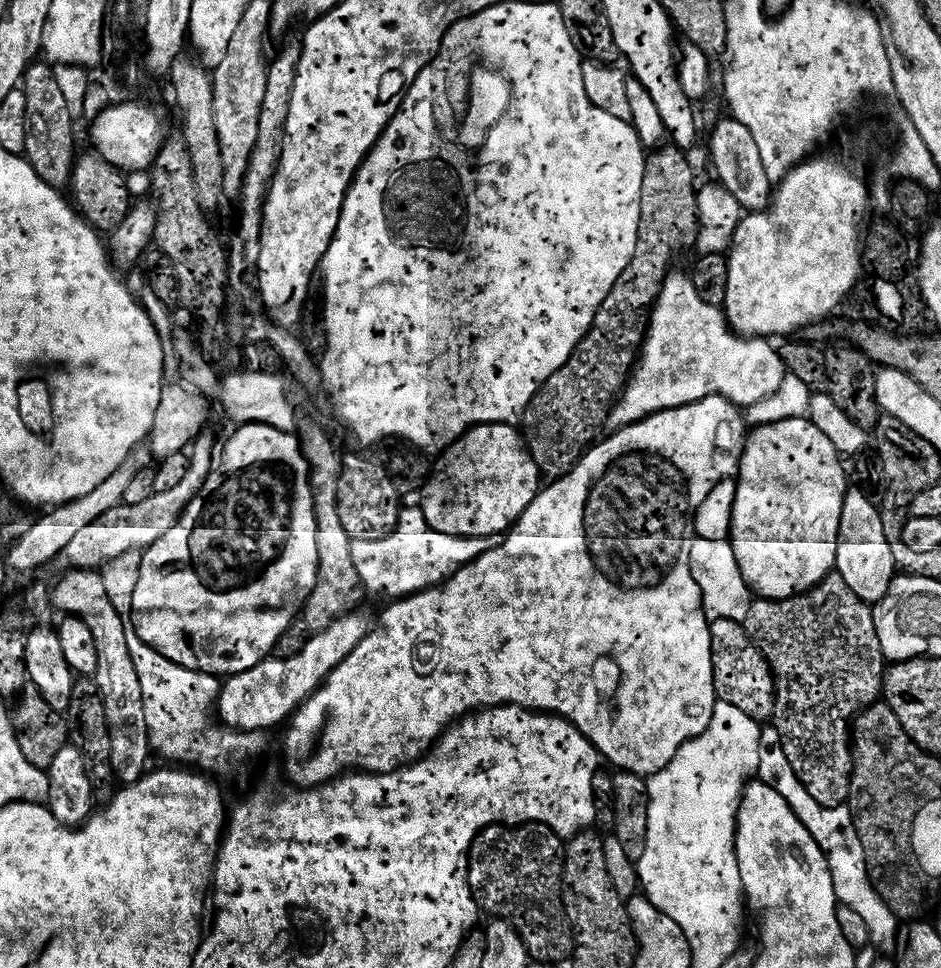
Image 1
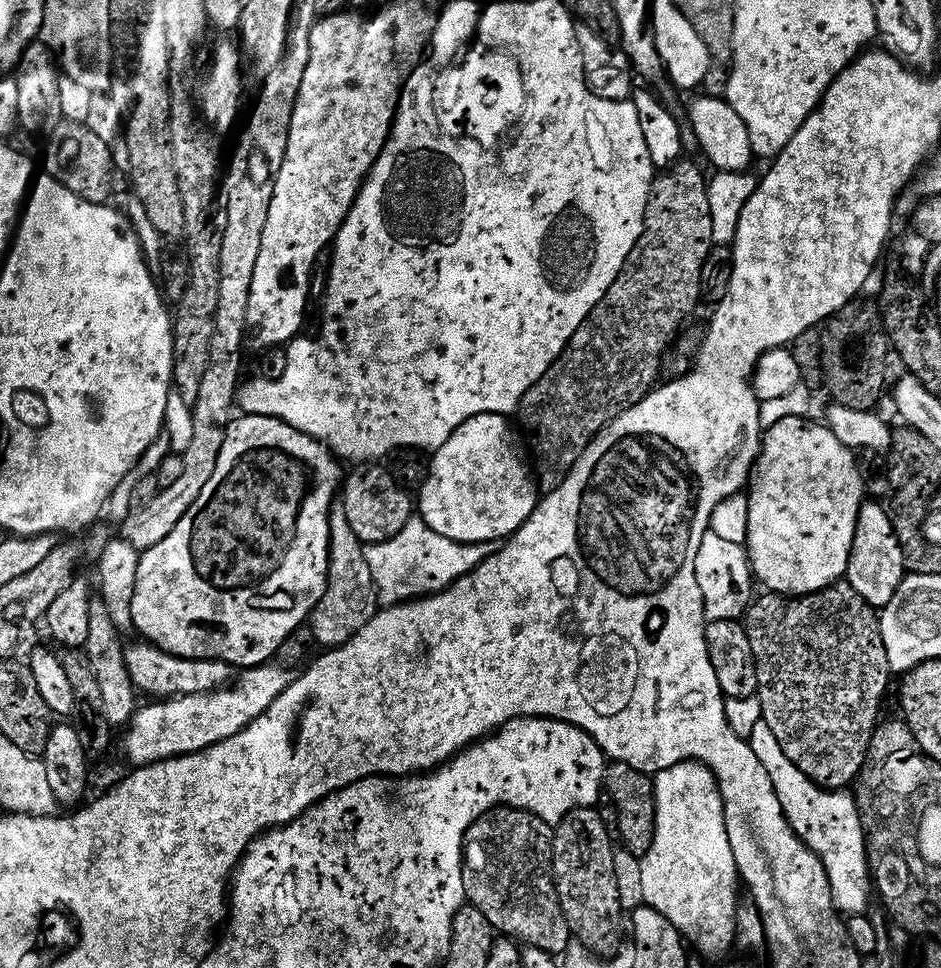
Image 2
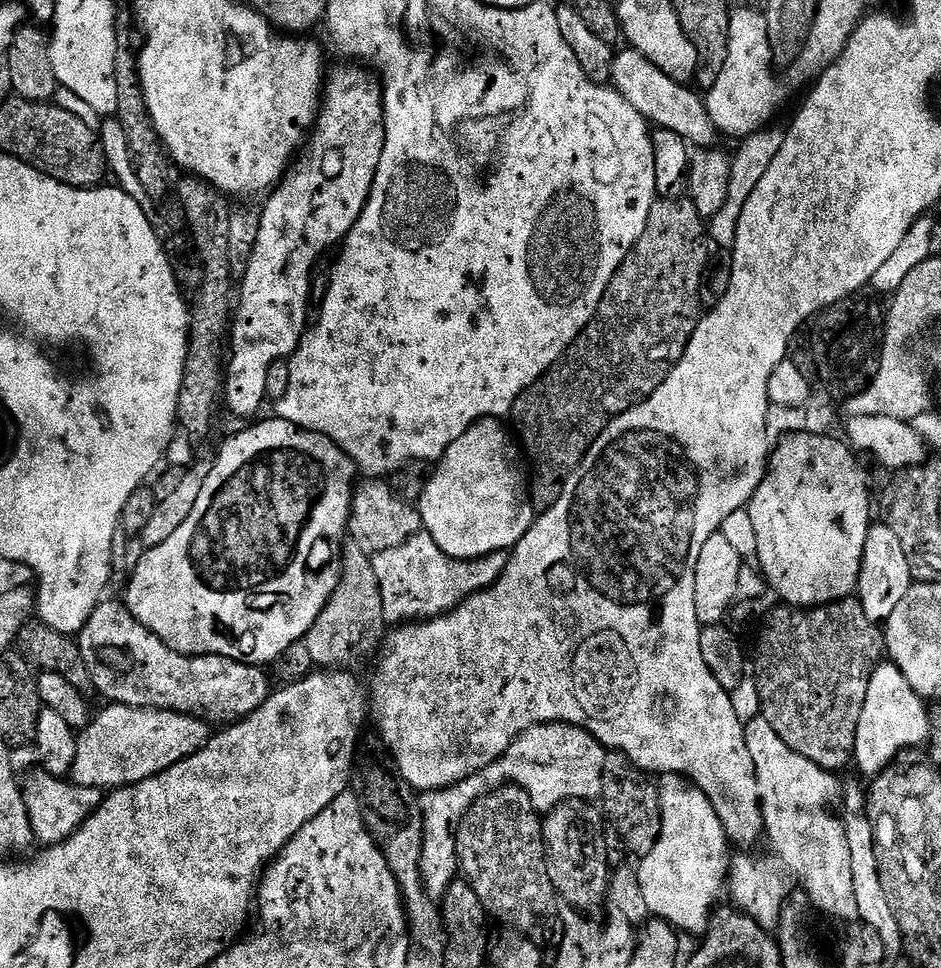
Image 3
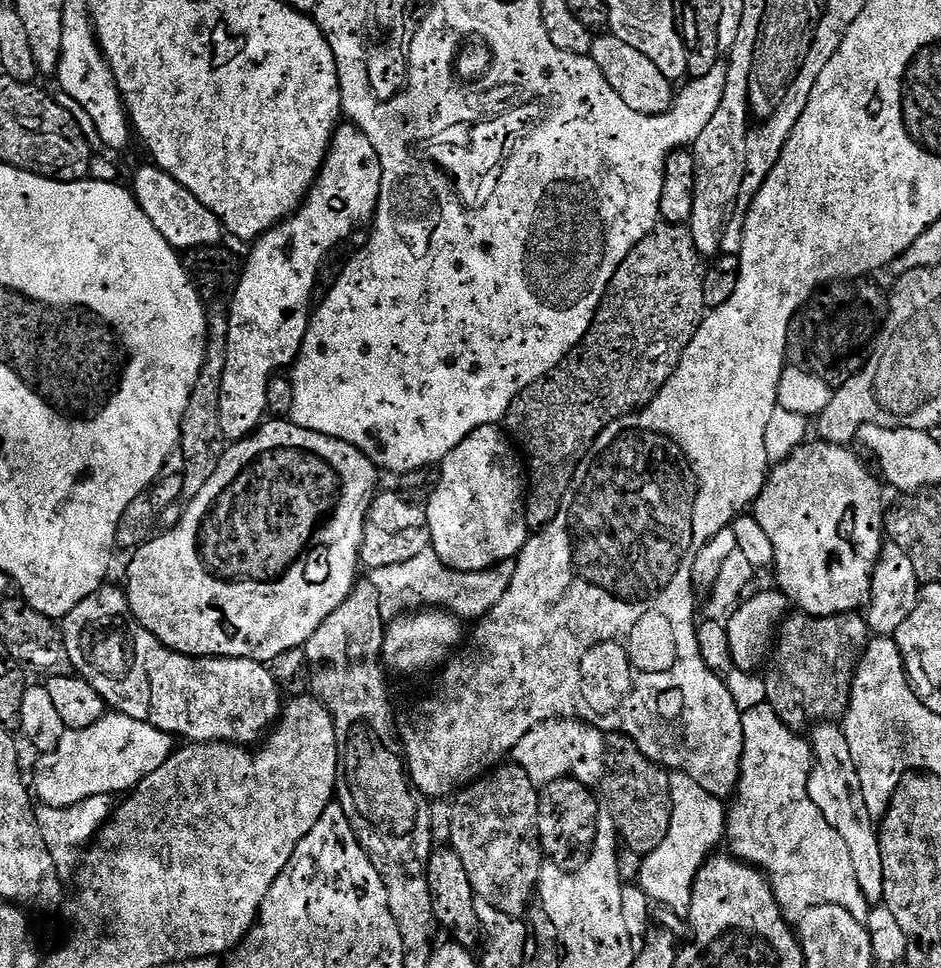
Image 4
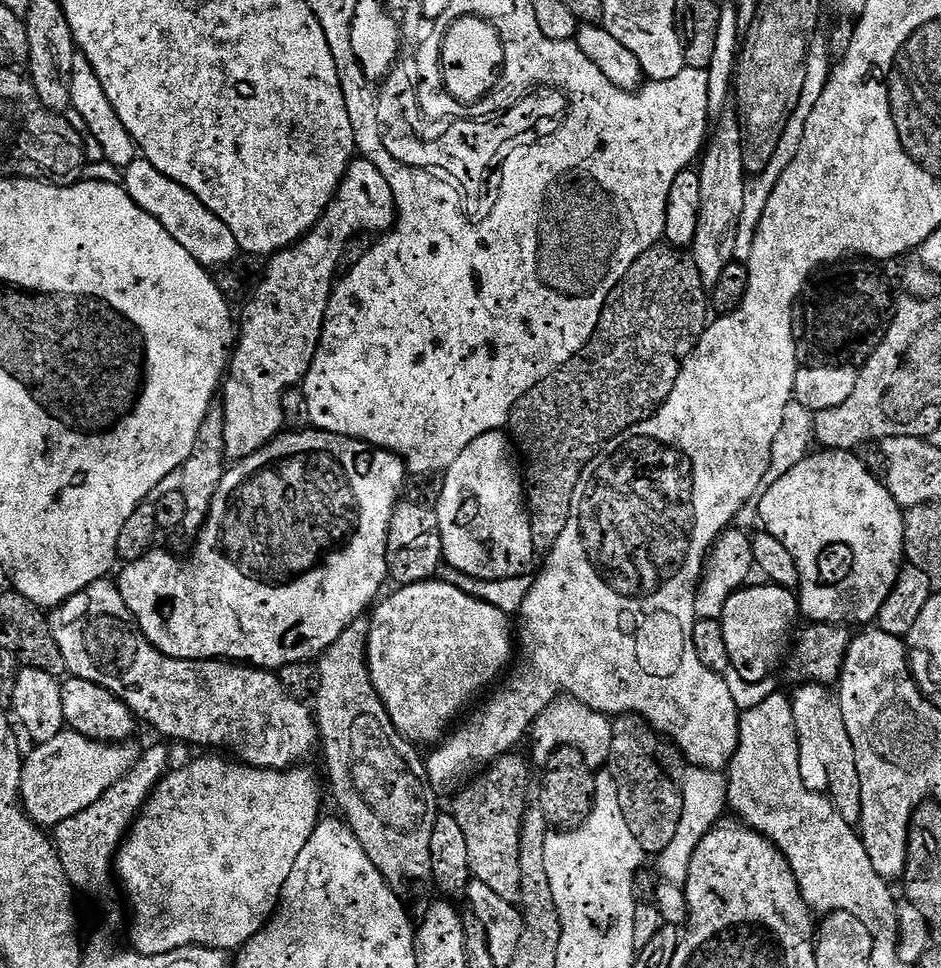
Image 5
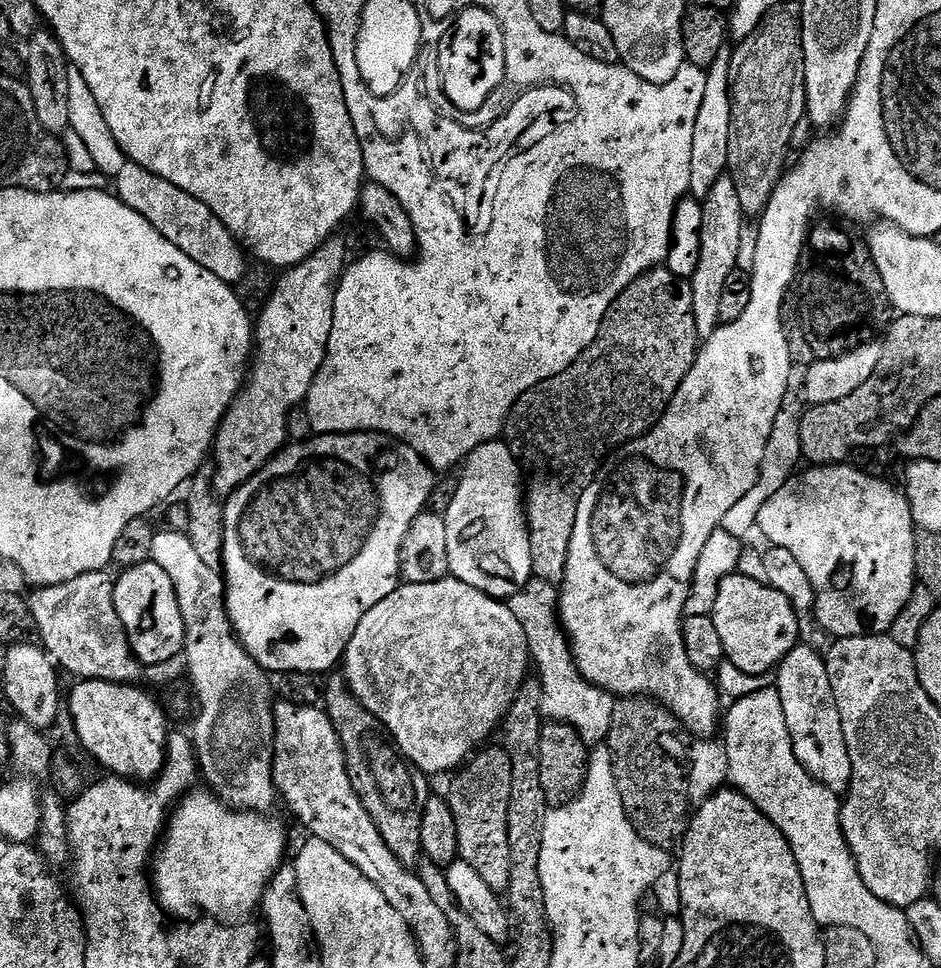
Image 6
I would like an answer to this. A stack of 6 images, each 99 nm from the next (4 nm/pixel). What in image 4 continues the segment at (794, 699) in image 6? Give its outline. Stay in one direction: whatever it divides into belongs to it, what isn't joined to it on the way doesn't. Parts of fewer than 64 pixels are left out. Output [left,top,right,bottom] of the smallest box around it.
[808,722,884,906]

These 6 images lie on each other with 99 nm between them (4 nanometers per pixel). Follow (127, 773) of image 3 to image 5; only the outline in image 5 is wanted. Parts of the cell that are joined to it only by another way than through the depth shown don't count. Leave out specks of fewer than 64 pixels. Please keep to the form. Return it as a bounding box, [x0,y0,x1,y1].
[20,730,141,830]

